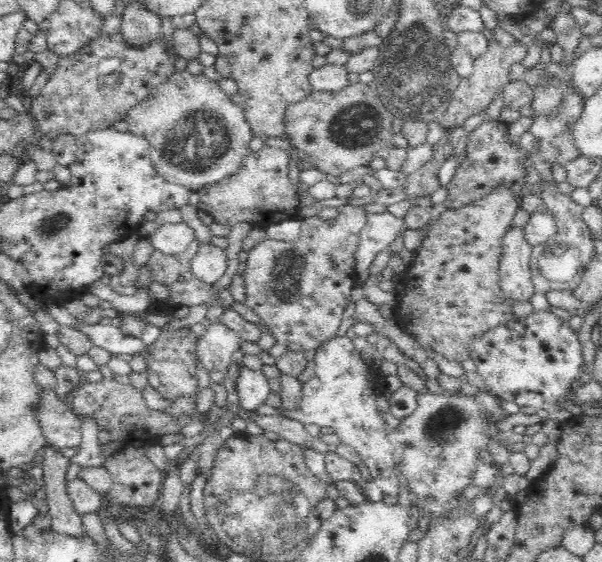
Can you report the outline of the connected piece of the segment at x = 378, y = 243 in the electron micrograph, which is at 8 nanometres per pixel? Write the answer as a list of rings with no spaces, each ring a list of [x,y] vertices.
[[[368,213],[358,232],[358,241],[351,253],[353,268],[358,278],[366,280],[368,269],[379,251],[388,248],[406,227],[403,219],[392,213]]]

